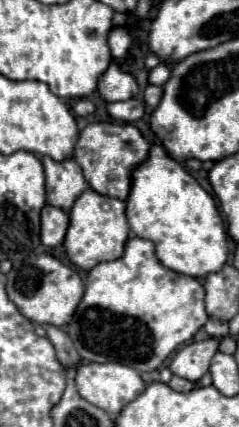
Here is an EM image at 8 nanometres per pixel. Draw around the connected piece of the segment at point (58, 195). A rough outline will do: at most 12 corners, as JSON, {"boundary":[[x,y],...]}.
{"boundary":[[42,157],[46,201],[68,213],[88,189],[74,159]]}

